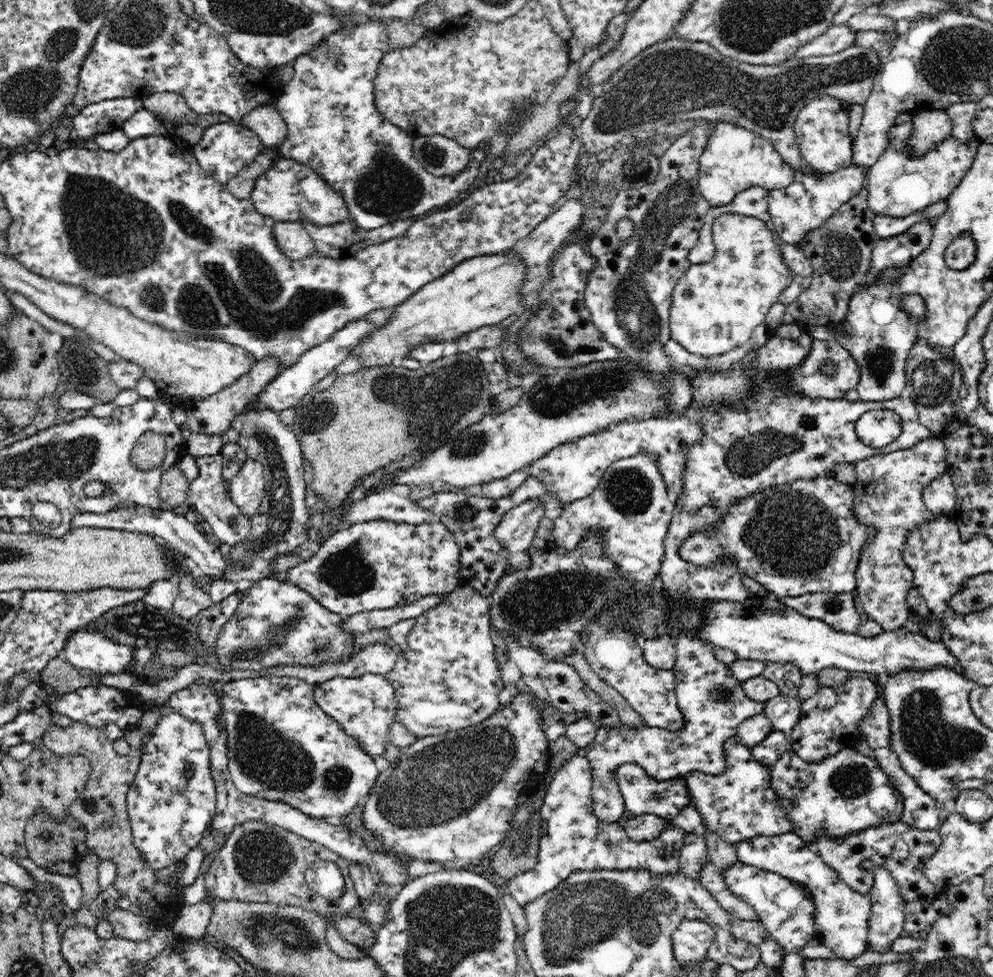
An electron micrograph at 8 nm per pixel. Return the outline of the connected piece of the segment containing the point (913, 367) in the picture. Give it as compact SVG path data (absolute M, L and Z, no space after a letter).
M922 339L913 346L911 354L907 357L907 385L903 396L908 396L914 401L921 424L930 430L933 437L944 440L956 430L960 430L961 425L967 425L960 404L962 374L960 366L956 364L956 376L954 376L953 362L946 360L942 354L933 349Z

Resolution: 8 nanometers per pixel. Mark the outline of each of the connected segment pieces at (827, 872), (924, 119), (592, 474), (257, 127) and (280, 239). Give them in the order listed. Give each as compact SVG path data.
M790 832L778 837L755 837L740 842L735 849L739 861L744 865L778 873L804 885L812 893L817 904L816 937L834 952L836 959L852 960L866 951L872 911L870 895L848 886L818 852L808 848L798 835Z
M918 111L912 113L912 122L915 124L915 133L908 140L908 146L911 146L912 154L922 154L934 146L936 142L943 141L952 135L952 121L947 111Z
M652 416L642 420L621 422L599 435L584 436L578 442L562 443L549 450L542 458L536 459L526 469L543 484L556 501L566 505L590 496L605 470L613 462L635 455L640 450L647 450L648 453L656 454L656 459L660 460L660 473L670 496L676 502L683 485L685 452L688 446L698 441L702 441L702 427L694 418L682 416L672 419Z
M260 105L242 117L241 122L252 129L265 148L279 147L284 142L287 126L279 110L273 105Z
M300 221L274 222L274 234L280 251L288 258L300 260L316 253L310 233Z

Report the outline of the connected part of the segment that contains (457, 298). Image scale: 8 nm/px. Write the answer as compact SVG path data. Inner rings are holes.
M511 250L460 262L460 265L444 274L444 277L436 278L436 281L432 281L418 290L406 302L402 302L400 306L386 311L388 322L385 322L380 330L374 330L372 334L369 334L354 346L352 354L358 356L358 360L362 360L360 368L372 369L378 366L389 366L407 358L409 353L417 348L416 346L424 345L426 342L445 343L455 341L460 335L478 330L480 327L497 325L508 316L517 314L516 308L523 311L523 297L519 291L524 285L525 274L525 264Z

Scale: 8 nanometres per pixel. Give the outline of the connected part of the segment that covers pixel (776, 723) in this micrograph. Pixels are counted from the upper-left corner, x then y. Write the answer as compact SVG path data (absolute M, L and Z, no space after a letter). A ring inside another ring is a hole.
M779 694L764 702L763 715L768 717L772 728L790 734L793 726L800 720L800 702L802 700L792 696Z

